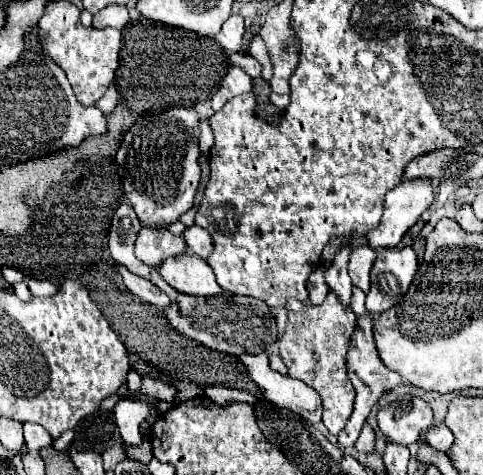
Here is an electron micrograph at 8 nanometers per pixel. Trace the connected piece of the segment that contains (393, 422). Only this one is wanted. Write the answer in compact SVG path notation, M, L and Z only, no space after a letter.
M404 396L400 406L394 406L388 414L378 414L378 428L390 442L410 446L418 442L420 434L432 426L433 419L432 406L426 400L420 396Z

